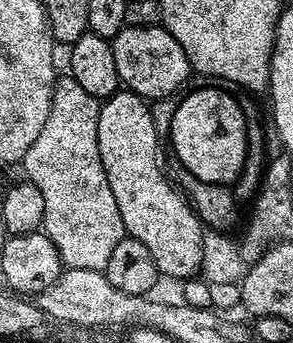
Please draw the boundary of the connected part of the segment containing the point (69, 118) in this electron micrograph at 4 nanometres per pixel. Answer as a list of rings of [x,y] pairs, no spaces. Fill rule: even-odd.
[[[60,77],[55,84],[49,120],[45,120],[41,136],[33,140],[33,148],[29,148],[25,159],[26,181],[37,184],[37,188],[41,188],[41,196],[45,196],[42,233],[46,234],[49,240],[53,240],[59,259],[68,270],[89,268],[106,271],[109,256],[113,256],[113,248],[117,248],[117,244],[125,237],[121,212],[117,212],[117,200],[113,200],[113,188],[109,188],[105,164],[101,164],[101,148],[97,144],[100,105],[100,99],[89,96],[89,92],[85,92],[85,88],[81,88],[75,78]]]

